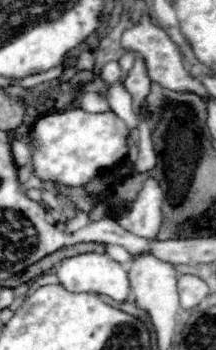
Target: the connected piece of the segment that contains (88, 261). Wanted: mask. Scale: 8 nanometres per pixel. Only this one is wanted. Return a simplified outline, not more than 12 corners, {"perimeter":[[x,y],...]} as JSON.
{"perimeter":[[83,253],[57,269],[71,293],[129,299],[127,267],[107,253]]}

